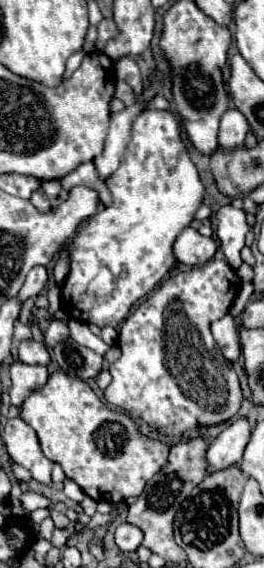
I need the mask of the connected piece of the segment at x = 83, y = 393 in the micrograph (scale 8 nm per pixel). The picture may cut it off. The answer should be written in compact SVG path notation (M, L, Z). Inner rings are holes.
M66 372L50 374L48 382L22 402L20 418L36 430L44 456L60 464L64 474L96 502L140 496L146 482L164 466L170 450L158 440L144 438L134 420L104 406L84 380L70 378Z

